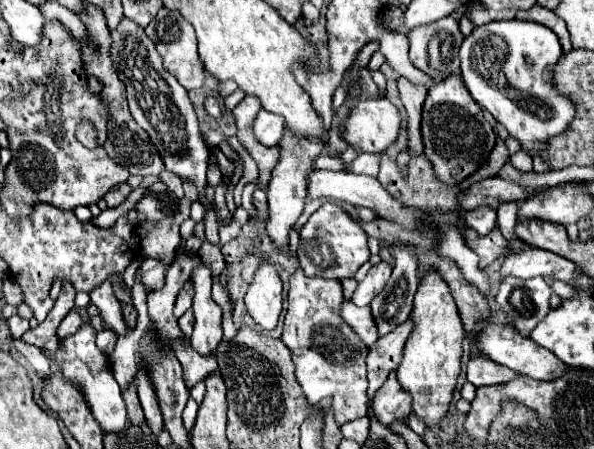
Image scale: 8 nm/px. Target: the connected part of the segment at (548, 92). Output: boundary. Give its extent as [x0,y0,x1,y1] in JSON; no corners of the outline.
[460,20,574,172]

